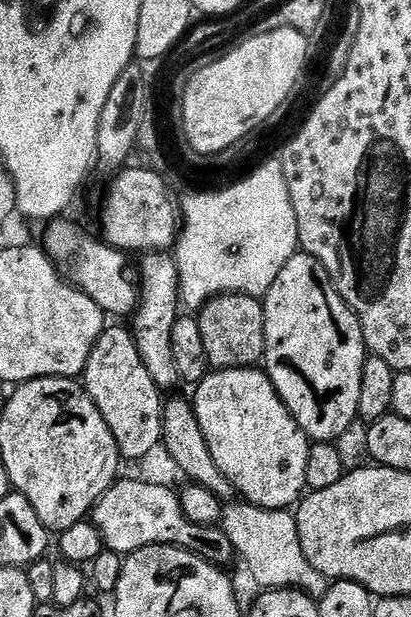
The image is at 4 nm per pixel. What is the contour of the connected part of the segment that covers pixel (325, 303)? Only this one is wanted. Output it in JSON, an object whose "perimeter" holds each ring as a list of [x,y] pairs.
{"perimeter":[[[297,251],[281,267],[277,279],[262,298],[265,331],[265,372],[300,429],[315,443],[331,443],[355,421],[363,401],[363,368],[369,350],[354,310],[343,301],[318,259]]]}

